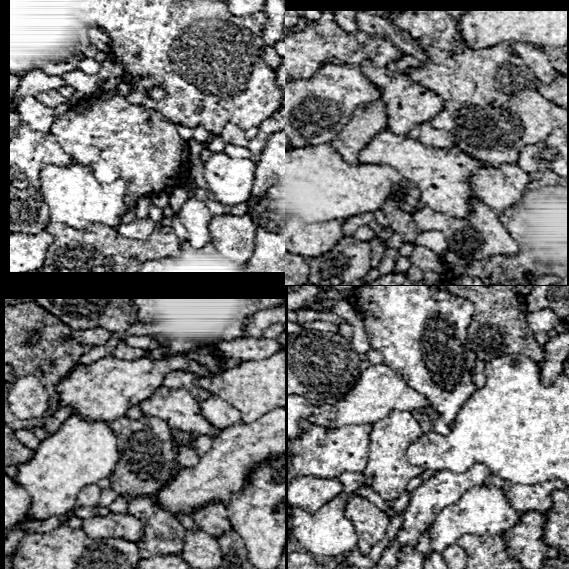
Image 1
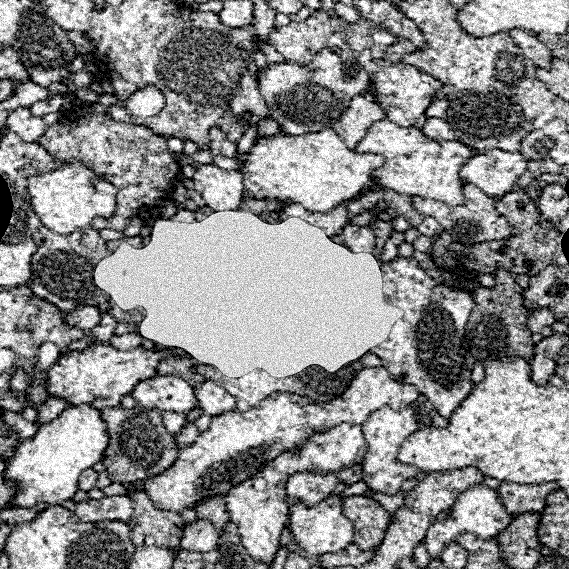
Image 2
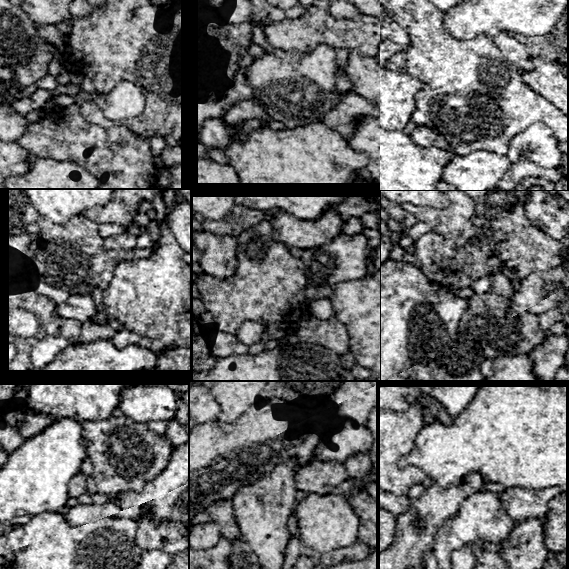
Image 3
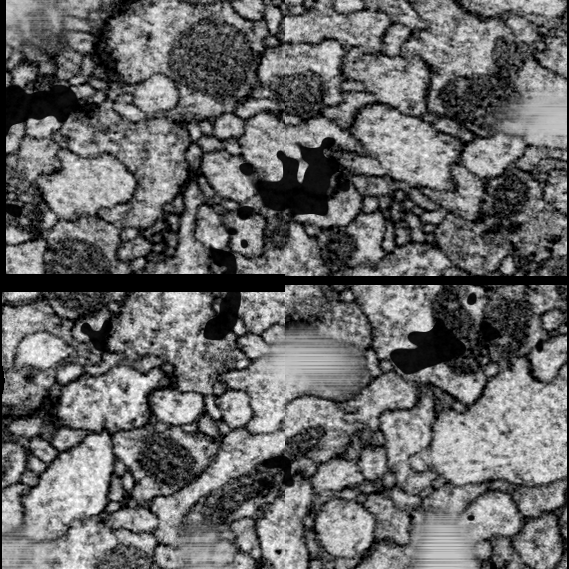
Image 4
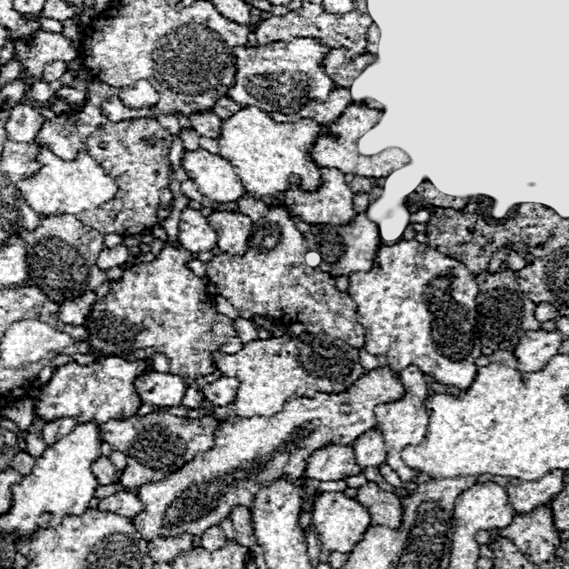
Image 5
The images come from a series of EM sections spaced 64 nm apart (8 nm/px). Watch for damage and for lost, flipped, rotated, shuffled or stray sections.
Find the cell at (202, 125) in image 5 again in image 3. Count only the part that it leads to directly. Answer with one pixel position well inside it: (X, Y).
(214, 135)

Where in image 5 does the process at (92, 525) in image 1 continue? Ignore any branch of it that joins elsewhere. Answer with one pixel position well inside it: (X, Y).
(125, 504)

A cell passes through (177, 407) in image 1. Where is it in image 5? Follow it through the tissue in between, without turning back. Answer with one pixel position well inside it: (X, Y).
(159, 390)

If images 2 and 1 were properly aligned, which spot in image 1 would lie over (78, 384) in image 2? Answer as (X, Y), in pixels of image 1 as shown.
(82, 398)

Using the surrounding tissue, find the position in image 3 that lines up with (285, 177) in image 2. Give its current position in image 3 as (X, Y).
(283, 174)

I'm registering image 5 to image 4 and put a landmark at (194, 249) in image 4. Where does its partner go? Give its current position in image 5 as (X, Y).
(179, 254)

